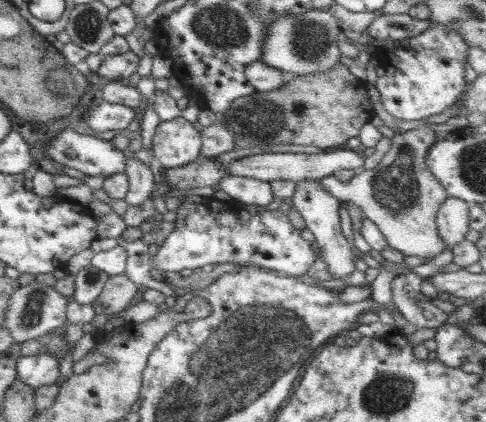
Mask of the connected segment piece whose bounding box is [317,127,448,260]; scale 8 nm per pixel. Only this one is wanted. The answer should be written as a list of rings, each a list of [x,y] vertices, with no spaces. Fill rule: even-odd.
[[[432,128],[396,132],[386,143],[386,153],[375,168],[356,171],[346,182],[338,180],[333,174],[322,177],[317,182],[336,200],[354,202],[364,212],[364,217],[376,223],[386,237],[388,246],[405,256],[434,259],[447,248],[444,240],[438,236],[436,215],[440,204],[448,197],[442,183],[426,166],[426,156],[436,140],[438,136]]]

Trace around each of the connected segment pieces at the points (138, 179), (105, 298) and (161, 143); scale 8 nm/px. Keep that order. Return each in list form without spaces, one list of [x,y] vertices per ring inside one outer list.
[[[126,158],[125,174],[128,177],[129,189],[123,198],[127,206],[140,206],[147,202],[154,192],[154,175],[150,168],[138,158]]]
[[[124,273],[108,277],[100,296],[92,301],[95,314],[116,316],[131,306],[139,286],[134,284]]]
[[[183,117],[162,121],[153,136],[151,151],[165,169],[186,166],[201,153],[201,133]]]

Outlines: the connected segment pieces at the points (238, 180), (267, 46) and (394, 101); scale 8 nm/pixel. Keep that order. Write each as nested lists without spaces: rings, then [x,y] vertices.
[[[224,175],[218,183],[219,190],[231,196],[234,202],[268,206],[274,200],[271,184],[245,176]]]
[[[315,9],[296,17],[281,17],[269,27],[266,33],[267,40],[263,41],[261,61],[284,72],[286,82],[295,76],[330,71],[342,58],[336,41],[346,36],[337,26],[337,21],[334,21],[327,11]]]
[[[438,25],[406,40],[381,40],[376,59],[385,74],[377,76],[374,86],[380,92],[386,112],[394,119],[424,120],[438,115],[458,100],[464,92],[464,64],[467,64],[467,44],[458,31]]]

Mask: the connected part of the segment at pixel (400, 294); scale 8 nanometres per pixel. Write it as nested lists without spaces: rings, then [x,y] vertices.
[[[412,271],[395,276],[391,283],[393,303],[416,328],[438,328],[446,322],[448,314],[422,293],[422,281],[423,278]]]

